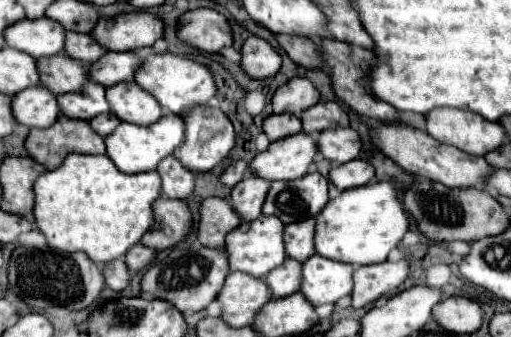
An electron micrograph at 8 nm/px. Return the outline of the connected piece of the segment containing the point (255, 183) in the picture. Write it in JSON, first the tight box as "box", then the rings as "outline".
{"box":[230,174,270,222],"outline":[[[254,174],[246,176],[242,182],[238,182],[232,188],[230,194],[230,204],[234,212],[244,220],[252,222],[262,214],[262,202],[266,198],[266,190],[270,188],[268,180],[262,180]]]}

